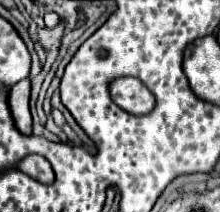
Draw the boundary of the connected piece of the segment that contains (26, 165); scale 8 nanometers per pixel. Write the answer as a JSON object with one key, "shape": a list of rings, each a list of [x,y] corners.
{"shape":[[[28,155],[28,157],[24,157],[16,165],[16,169],[20,169],[22,173],[26,173],[26,175],[30,175],[30,177],[42,181],[42,183],[52,183],[54,181],[52,167],[42,155]]]}

